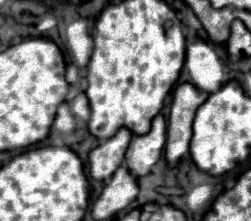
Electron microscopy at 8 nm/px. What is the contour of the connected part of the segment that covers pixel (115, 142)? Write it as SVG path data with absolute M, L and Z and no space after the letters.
M118 130L112 138L102 142L90 152L90 176L100 182L108 182L108 178L116 172L116 168L124 160L124 152L130 142L128 130Z

